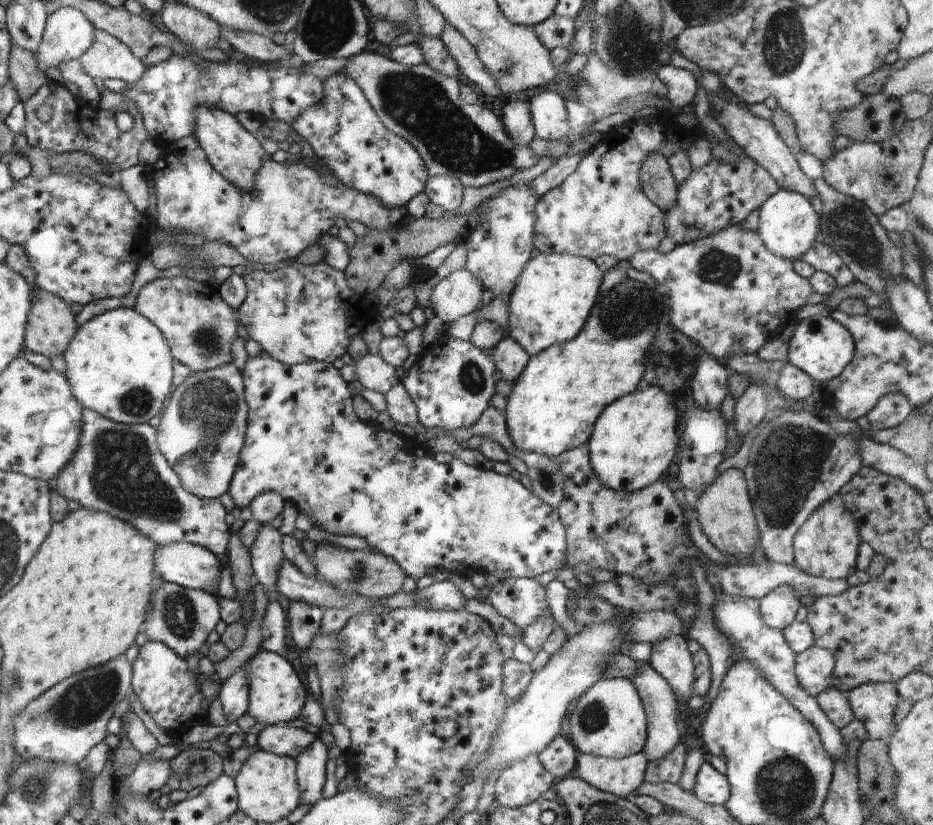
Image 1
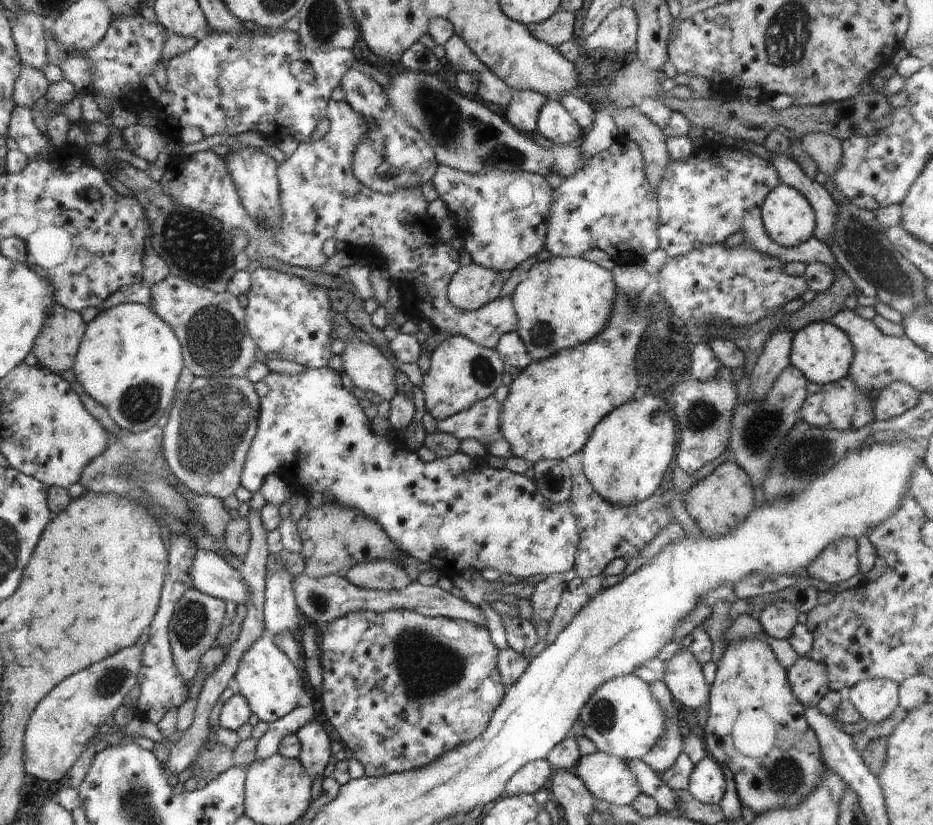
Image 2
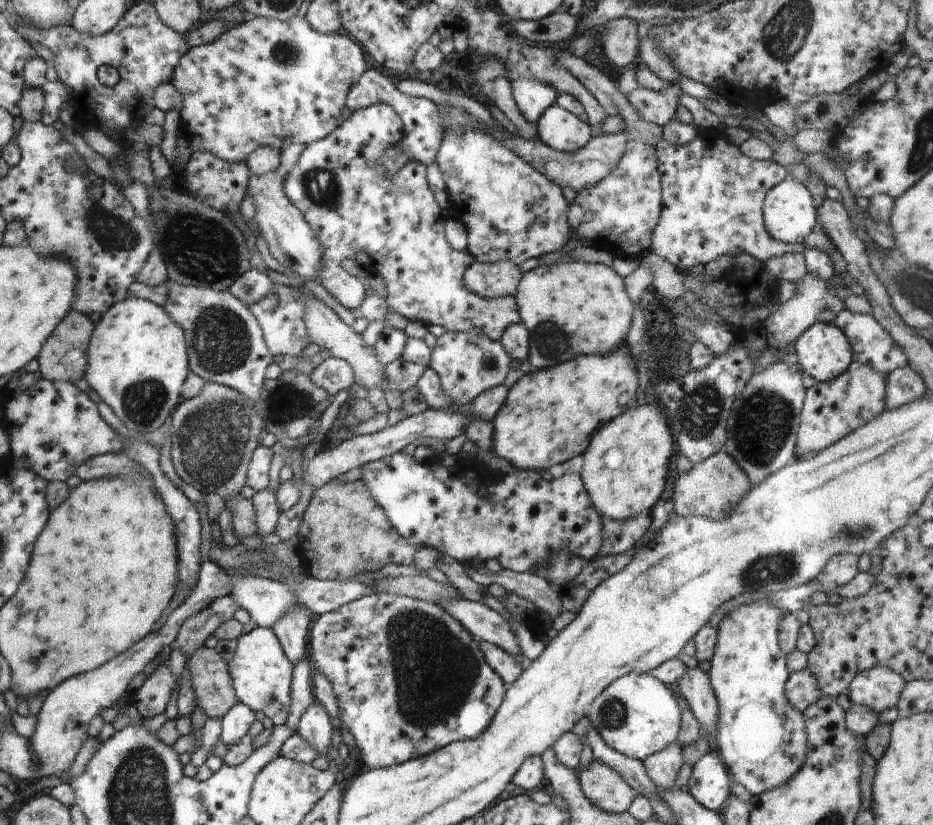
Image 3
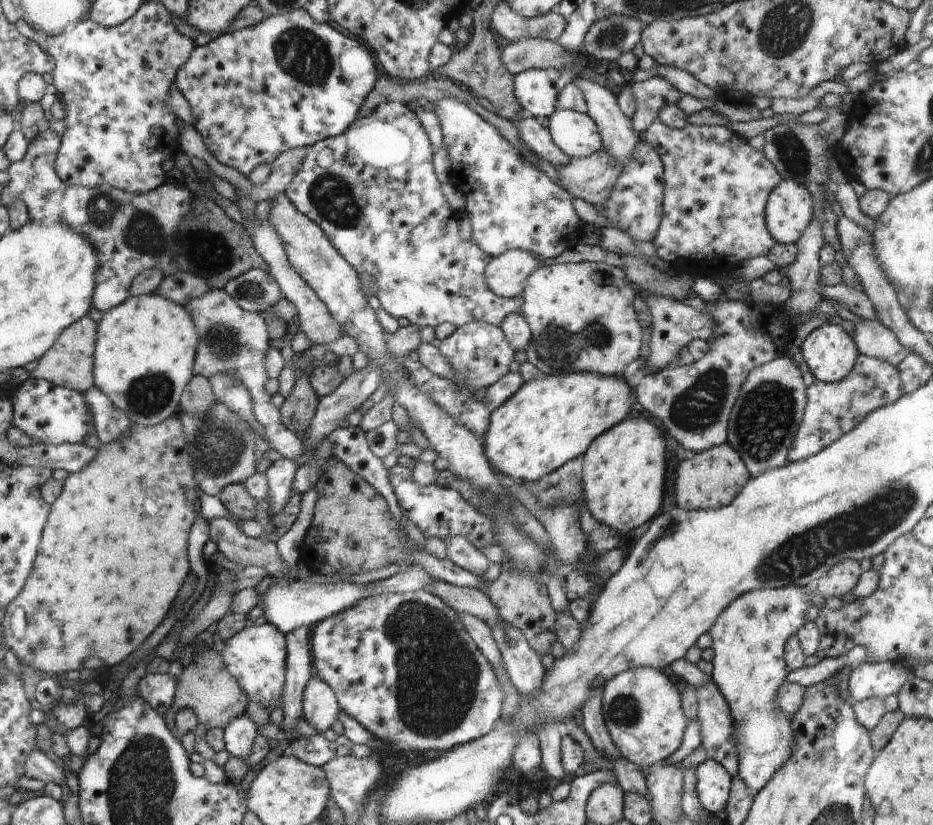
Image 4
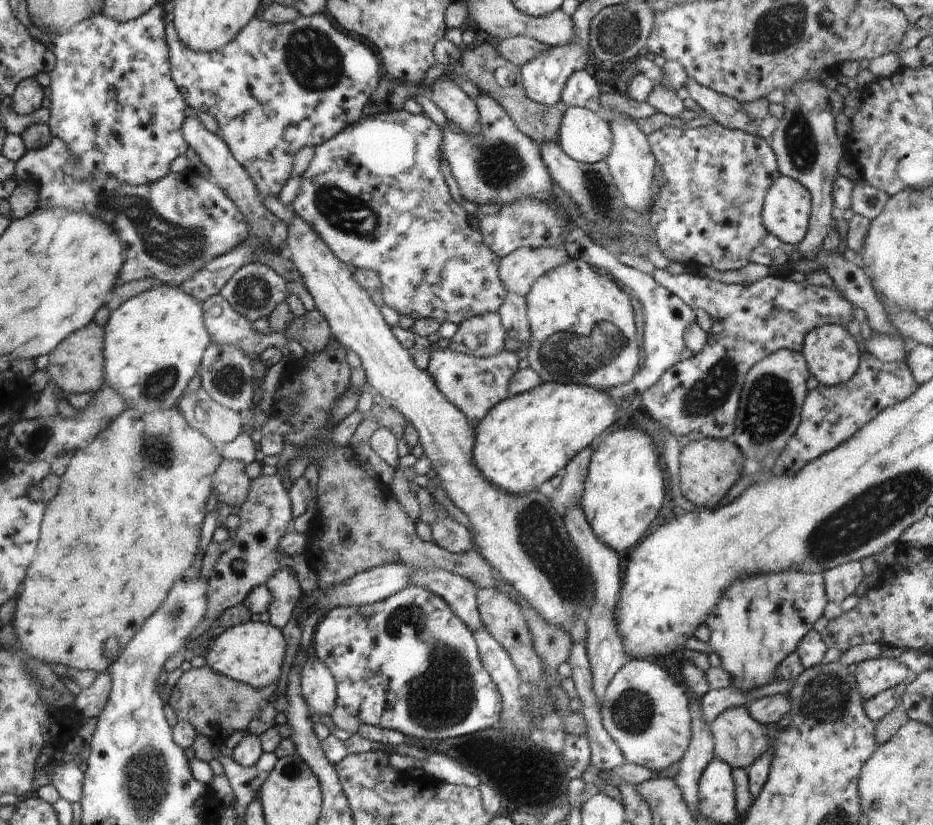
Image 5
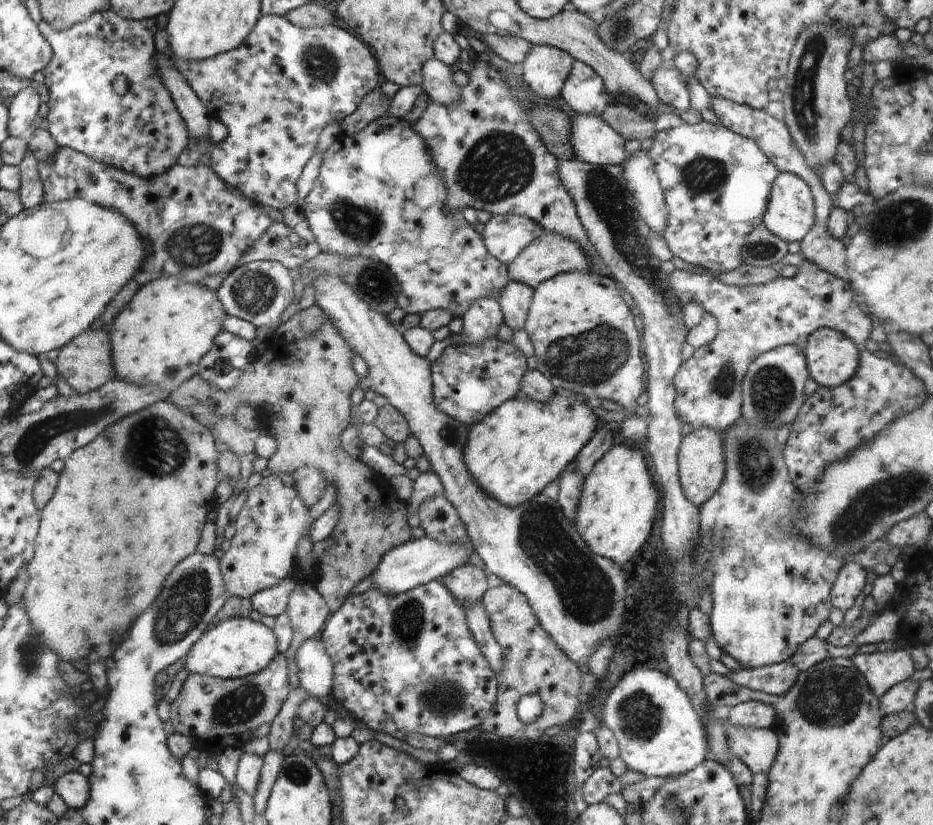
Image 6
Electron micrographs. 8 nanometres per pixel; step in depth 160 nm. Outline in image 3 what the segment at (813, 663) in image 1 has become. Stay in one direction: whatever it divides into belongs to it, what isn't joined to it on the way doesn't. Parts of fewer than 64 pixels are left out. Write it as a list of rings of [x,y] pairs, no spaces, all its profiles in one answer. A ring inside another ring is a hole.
[[[807,667],[800,672],[790,674],[785,685],[785,692],[789,704],[800,713],[822,697],[816,678]]]

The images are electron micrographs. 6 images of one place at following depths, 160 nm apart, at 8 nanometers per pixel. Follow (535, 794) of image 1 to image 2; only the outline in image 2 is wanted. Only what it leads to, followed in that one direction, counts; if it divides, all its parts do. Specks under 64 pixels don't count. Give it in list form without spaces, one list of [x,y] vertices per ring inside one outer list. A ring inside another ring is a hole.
[[[539,759],[522,766],[508,780],[504,795],[532,795],[544,789],[546,781],[550,779],[550,774],[552,774],[550,768],[546,759]]]

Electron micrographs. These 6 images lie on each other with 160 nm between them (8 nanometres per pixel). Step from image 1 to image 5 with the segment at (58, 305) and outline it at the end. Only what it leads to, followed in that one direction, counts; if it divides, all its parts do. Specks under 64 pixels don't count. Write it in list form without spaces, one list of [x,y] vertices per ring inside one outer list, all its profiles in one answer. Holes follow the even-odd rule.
[[[92,322],[73,332],[56,350],[49,352],[48,364],[44,370],[58,384],[64,395],[96,393],[105,385],[104,340],[105,329]]]

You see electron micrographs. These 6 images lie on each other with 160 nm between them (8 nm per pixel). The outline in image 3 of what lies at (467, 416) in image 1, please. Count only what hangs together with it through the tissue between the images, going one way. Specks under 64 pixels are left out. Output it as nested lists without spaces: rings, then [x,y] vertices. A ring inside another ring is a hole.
[[[446,331],[443,336],[438,338],[436,347],[432,349],[432,360],[430,360],[429,367],[440,376],[446,396],[456,406],[464,406],[464,404],[472,403],[482,392],[501,386],[510,372],[511,362],[512,358],[508,357],[499,341],[492,341],[484,336],[476,335],[474,332]]]

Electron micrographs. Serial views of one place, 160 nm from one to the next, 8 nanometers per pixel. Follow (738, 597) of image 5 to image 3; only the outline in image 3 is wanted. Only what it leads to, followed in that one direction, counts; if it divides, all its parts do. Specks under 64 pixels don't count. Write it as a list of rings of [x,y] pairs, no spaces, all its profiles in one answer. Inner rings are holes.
[[[770,602],[740,604],[736,610],[725,614],[716,629],[716,647],[712,658],[709,680],[718,700],[718,728],[716,744],[718,756],[734,780],[758,796],[766,790],[786,784],[806,760],[806,722],[802,713],[786,699],[785,685],[790,677],[787,656],[779,648],[778,630],[785,612]]]

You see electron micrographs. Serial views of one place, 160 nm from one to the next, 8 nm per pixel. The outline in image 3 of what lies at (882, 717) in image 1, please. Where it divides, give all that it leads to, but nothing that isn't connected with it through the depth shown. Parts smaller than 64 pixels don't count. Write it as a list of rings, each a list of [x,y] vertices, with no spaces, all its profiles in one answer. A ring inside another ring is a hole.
[[[874,667],[860,672],[848,684],[848,698],[854,705],[872,708],[876,714],[898,705],[900,694],[905,688],[904,678],[890,668]]]

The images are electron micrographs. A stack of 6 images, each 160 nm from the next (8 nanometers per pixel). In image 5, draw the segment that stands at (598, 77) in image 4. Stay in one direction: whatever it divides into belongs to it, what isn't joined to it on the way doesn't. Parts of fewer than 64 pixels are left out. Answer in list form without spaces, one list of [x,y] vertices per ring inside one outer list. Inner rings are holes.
[[[524,35],[502,39],[497,46],[498,52],[517,67],[530,62],[546,48],[548,46],[544,43]]]

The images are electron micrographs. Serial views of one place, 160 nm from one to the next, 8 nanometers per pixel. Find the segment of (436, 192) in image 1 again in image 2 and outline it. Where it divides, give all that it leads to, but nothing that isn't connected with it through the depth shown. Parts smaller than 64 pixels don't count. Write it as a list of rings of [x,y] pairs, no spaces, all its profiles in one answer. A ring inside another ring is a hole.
[[[437,164],[438,170],[432,178],[432,182],[438,192],[438,197],[444,201],[449,213],[454,210],[466,218],[468,237],[464,241],[464,250],[468,252],[474,264],[492,268],[496,272],[514,271],[522,262],[540,254],[546,242],[546,224],[550,220],[550,206],[552,206],[553,189],[550,188],[546,177],[522,170],[508,170],[498,172],[490,170],[486,174],[470,174]]]

